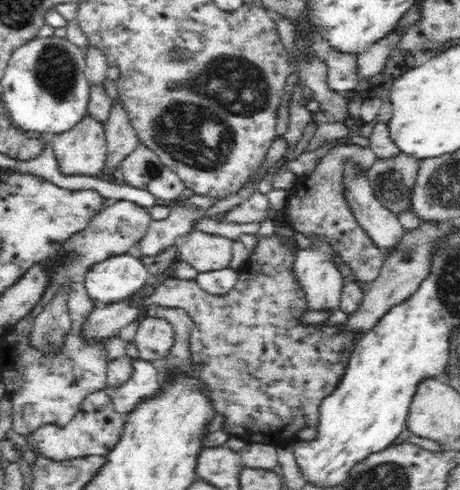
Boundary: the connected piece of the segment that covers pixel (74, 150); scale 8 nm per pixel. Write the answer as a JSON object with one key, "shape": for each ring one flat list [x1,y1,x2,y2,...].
{"shape":[[86,113,70,130,54,133,49,136,53,153,58,162,58,169,67,176,95,176,104,170,106,165,105,123]]}

